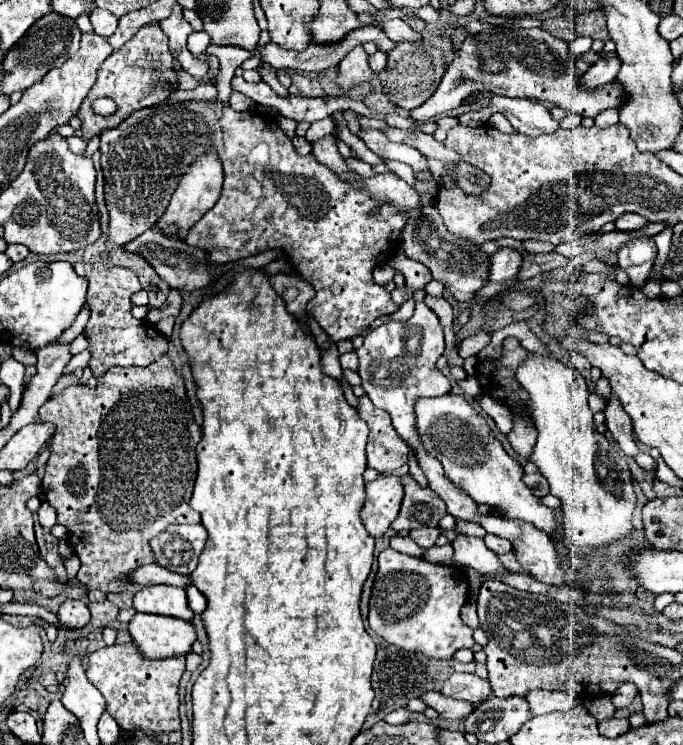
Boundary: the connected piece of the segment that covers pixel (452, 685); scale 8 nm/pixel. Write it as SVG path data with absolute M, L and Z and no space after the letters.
M453 673L445 681L441 693L445 693L447 697L453 697L453 699L481 703L491 695L491 687L489 687L487 679L481 679L475 673Z

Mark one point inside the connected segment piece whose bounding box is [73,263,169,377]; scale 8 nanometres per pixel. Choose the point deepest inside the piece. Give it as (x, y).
(115, 337)

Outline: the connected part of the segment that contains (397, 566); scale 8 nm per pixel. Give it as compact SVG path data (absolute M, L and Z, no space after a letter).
M389 547L379 553L379 571L373 581L367 621L369 621L369 627L379 637L383 637L391 645L397 645L399 649L405 649L411 653L421 651L423 655L437 657L437 659L451 659L457 649L475 645L473 629L463 625L459 617L459 609L467 601L467 595L469 595L469 581L463 569L433 565L421 557L409 557Z

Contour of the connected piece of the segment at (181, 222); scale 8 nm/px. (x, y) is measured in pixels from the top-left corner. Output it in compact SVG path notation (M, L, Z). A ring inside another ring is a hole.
M211 151L207 155L203 155L201 159L197 159L189 173L183 175L177 191L171 197L171 203L167 207L167 211L163 213L163 217L155 223L159 231L165 231L165 235L177 235L179 239L185 239L189 229L217 203L219 195L221 195L221 185L223 185L223 167L219 157ZM169 223L177 223L177 231L169 231Z

